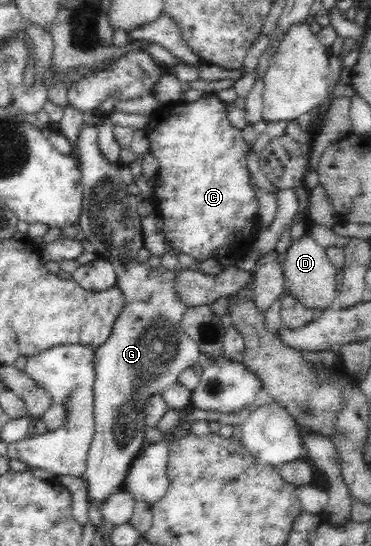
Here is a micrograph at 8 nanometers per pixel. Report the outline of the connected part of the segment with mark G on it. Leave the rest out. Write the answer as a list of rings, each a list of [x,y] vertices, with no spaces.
[[[96,125],[81,126],[79,141],[77,141],[78,163],[81,171],[80,185],[82,186],[82,211],[78,219],[87,240],[93,243],[98,257],[107,259],[117,275],[116,286],[123,291],[124,306],[117,314],[109,337],[102,343],[93,355],[95,364],[95,381],[93,385],[93,412],[95,417],[95,433],[91,439],[85,471],[85,480],[89,499],[93,499],[95,506],[100,506],[110,495],[123,490],[127,471],[133,459],[139,455],[147,444],[145,438],[146,420],[143,407],[147,397],[162,394],[173,384],[178,383],[178,377],[183,371],[193,367],[199,361],[200,349],[180,323],[183,311],[187,306],[175,294],[177,275],[181,271],[178,265],[173,271],[152,269],[147,262],[135,259],[139,250],[143,248],[141,217],[138,213],[139,196],[133,196],[127,189],[127,184],[121,180],[119,169],[121,164],[111,165],[99,150],[98,129]]]

